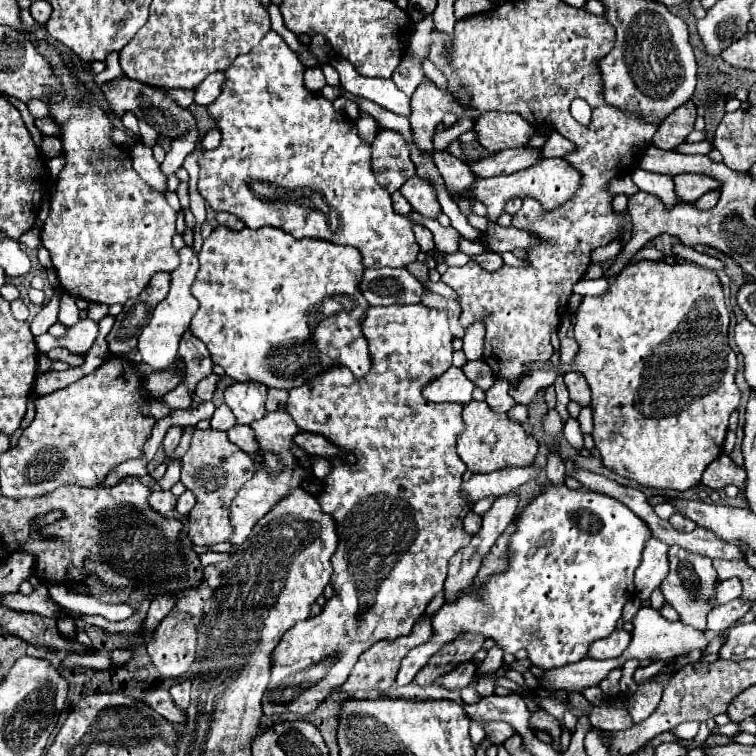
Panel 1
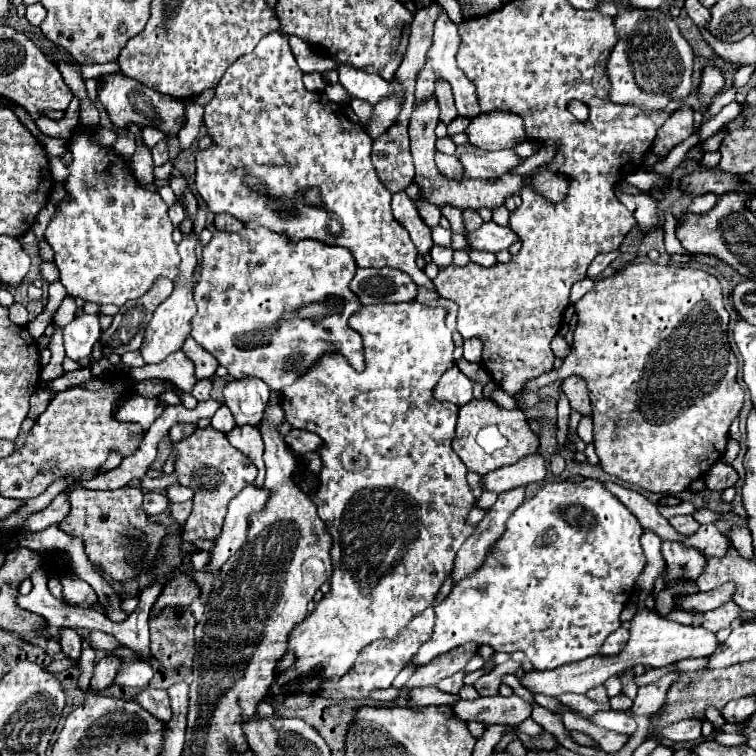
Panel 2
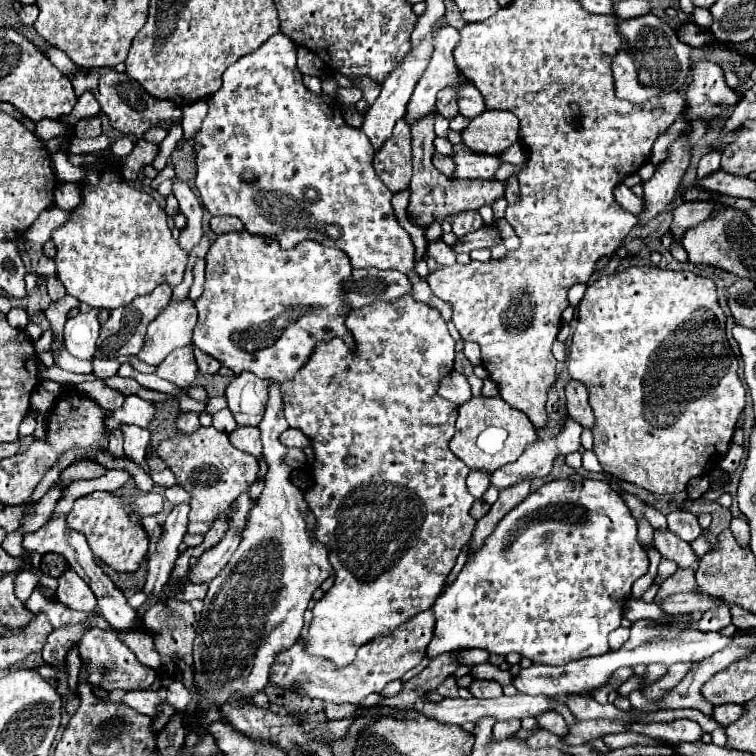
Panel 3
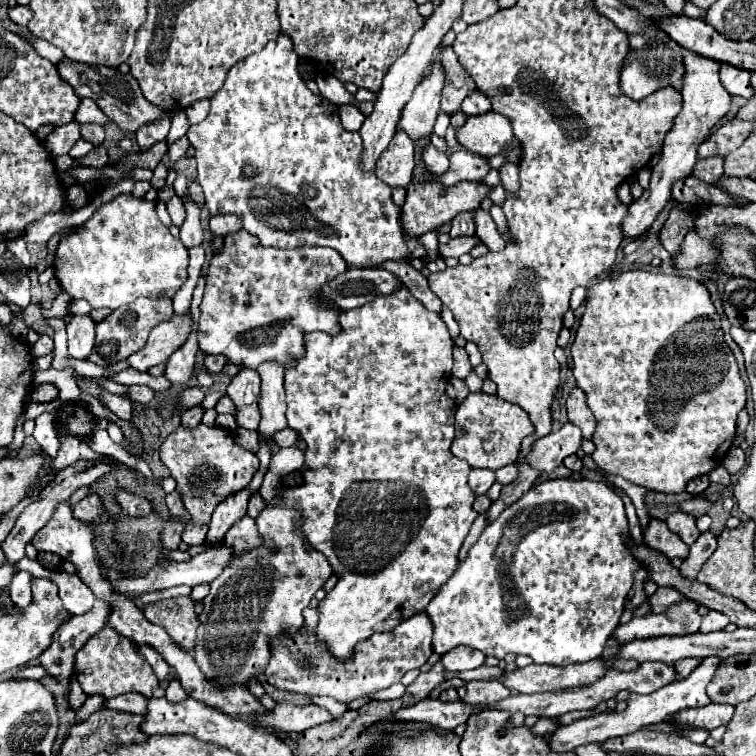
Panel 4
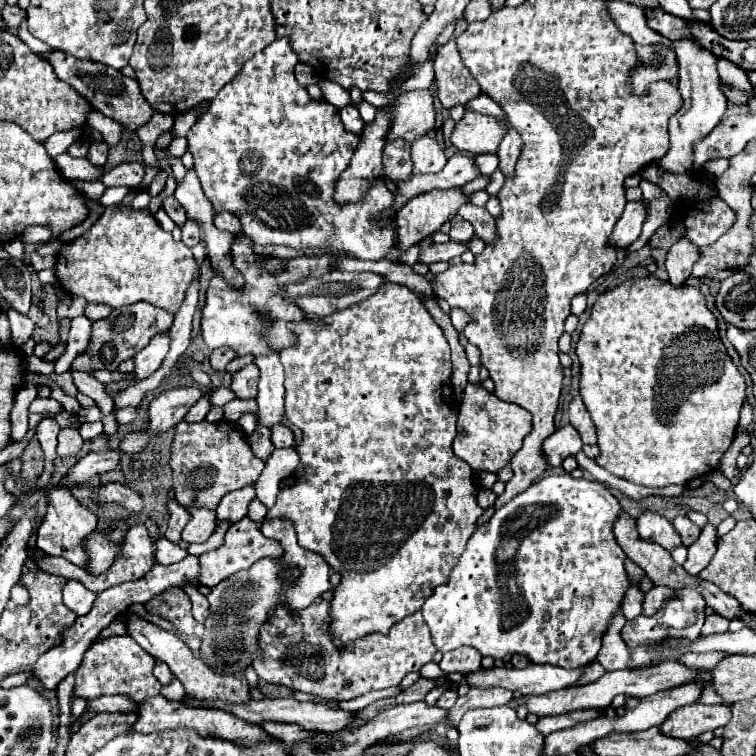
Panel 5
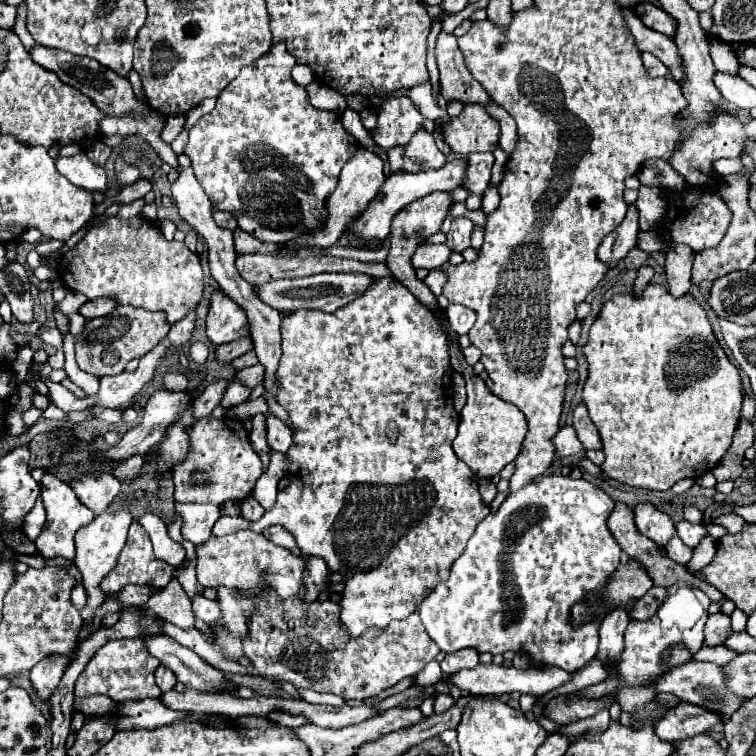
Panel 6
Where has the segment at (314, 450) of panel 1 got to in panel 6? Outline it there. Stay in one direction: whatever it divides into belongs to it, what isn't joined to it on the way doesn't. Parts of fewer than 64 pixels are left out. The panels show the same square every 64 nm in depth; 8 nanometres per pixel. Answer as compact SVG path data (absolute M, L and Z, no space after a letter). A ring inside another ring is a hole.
M274 414L266 416L266 440L274 452L286 452L292 444L292 430Z

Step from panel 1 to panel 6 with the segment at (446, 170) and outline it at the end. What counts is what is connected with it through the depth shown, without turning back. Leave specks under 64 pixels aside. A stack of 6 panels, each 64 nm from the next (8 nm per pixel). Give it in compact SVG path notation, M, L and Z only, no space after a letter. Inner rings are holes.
M426 130L416 132L410 144L404 148L404 172L418 172L428 168L442 168L446 164L446 156L438 150L434 136Z

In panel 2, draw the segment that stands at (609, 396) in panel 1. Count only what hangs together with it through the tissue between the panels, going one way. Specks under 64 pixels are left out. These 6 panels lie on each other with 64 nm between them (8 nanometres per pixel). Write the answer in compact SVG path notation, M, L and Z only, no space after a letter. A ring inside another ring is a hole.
M648 262L648 264L630 264L624 270L608 276L608 278L600 278L596 282L596 286L582 296L576 304L576 316L578 316L578 324L574 330L574 342L570 346L570 354L564 358L562 366L542 374L540 378L534 378L528 388L530 390L538 390L554 380L564 380L568 376L580 376L586 380L588 390L590 390L590 402L592 402L592 420L594 420L594 448L596 454L600 458L600 466L612 474L618 476L630 484L636 484L648 492L666 492L666 494L676 494L682 492L690 486L692 480L702 478L726 452L726 442L728 442L728 432L730 432L730 424L734 422L734 418L740 414L742 404L744 404L744 390L740 388L740 384L736 382L736 356L728 344L728 312L722 306L722 290L720 290L720 282L702 270L694 270L690 266L660 266L656 262Z

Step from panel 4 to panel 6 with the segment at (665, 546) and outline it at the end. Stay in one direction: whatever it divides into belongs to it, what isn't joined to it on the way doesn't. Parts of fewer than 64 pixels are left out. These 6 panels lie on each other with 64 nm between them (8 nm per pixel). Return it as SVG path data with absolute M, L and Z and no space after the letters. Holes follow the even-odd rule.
M650 502L634 506L634 522L638 532L654 540L656 544L666 544L676 532L670 516L658 510L656 506L652 506Z

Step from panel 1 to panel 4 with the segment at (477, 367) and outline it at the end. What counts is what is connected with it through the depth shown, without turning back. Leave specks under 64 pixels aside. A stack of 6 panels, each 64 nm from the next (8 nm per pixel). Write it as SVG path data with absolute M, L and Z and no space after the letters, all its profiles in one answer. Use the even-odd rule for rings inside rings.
M454 346L454 368L452 368L452 376L464 380L470 372L472 372L472 366L470 366L470 360L468 360L466 350Z

